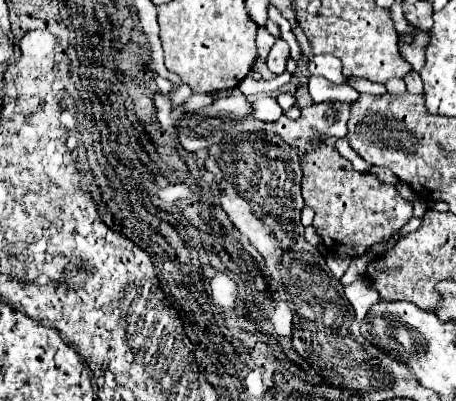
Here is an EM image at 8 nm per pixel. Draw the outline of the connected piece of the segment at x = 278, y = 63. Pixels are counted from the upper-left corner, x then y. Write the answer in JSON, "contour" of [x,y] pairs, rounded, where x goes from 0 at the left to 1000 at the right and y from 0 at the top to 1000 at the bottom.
{"contour":[[[607,95],[603,115],[594,120],[594,130],[590,130],[590,140],[586,140],[586,165],[590,165],[590,175],[594,175],[599,185],[621,185],[621,180],[625,180],[625,150],[629,150],[629,140],[634,140],[634,115],[629,115],[629,105],[616,100],[616,95]]]}

